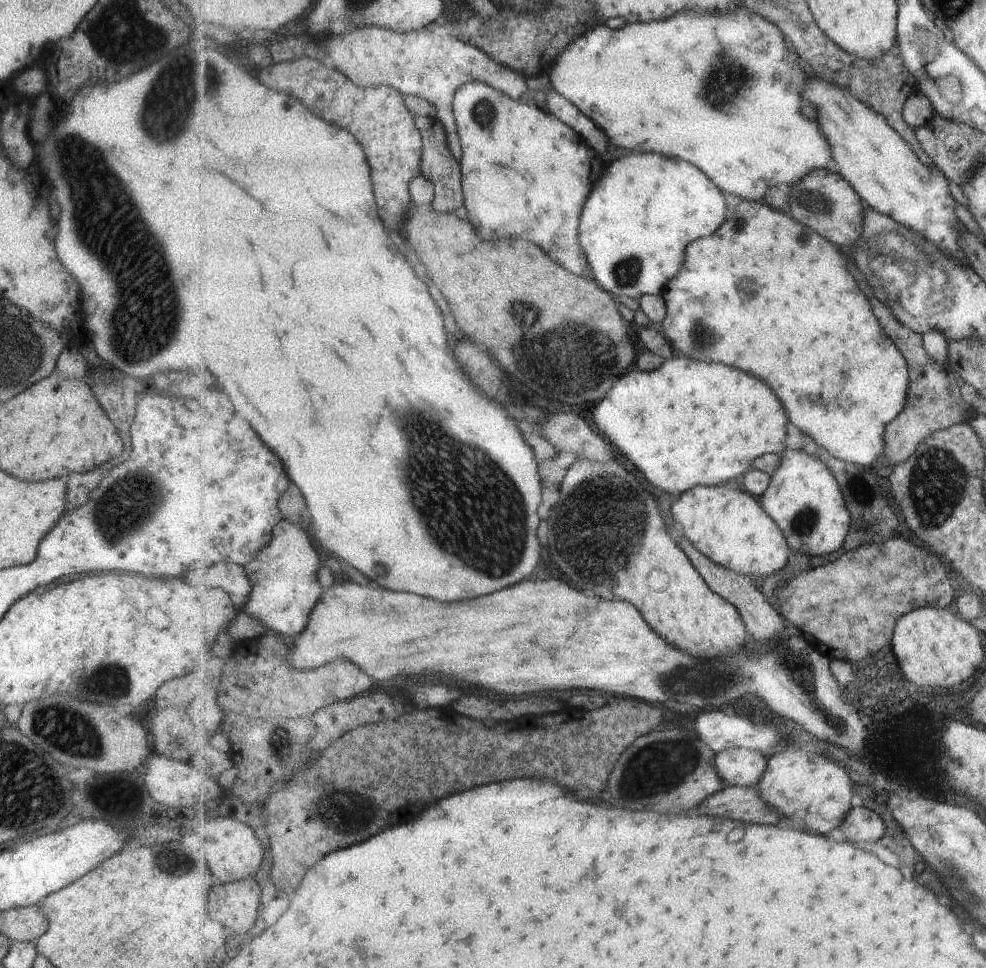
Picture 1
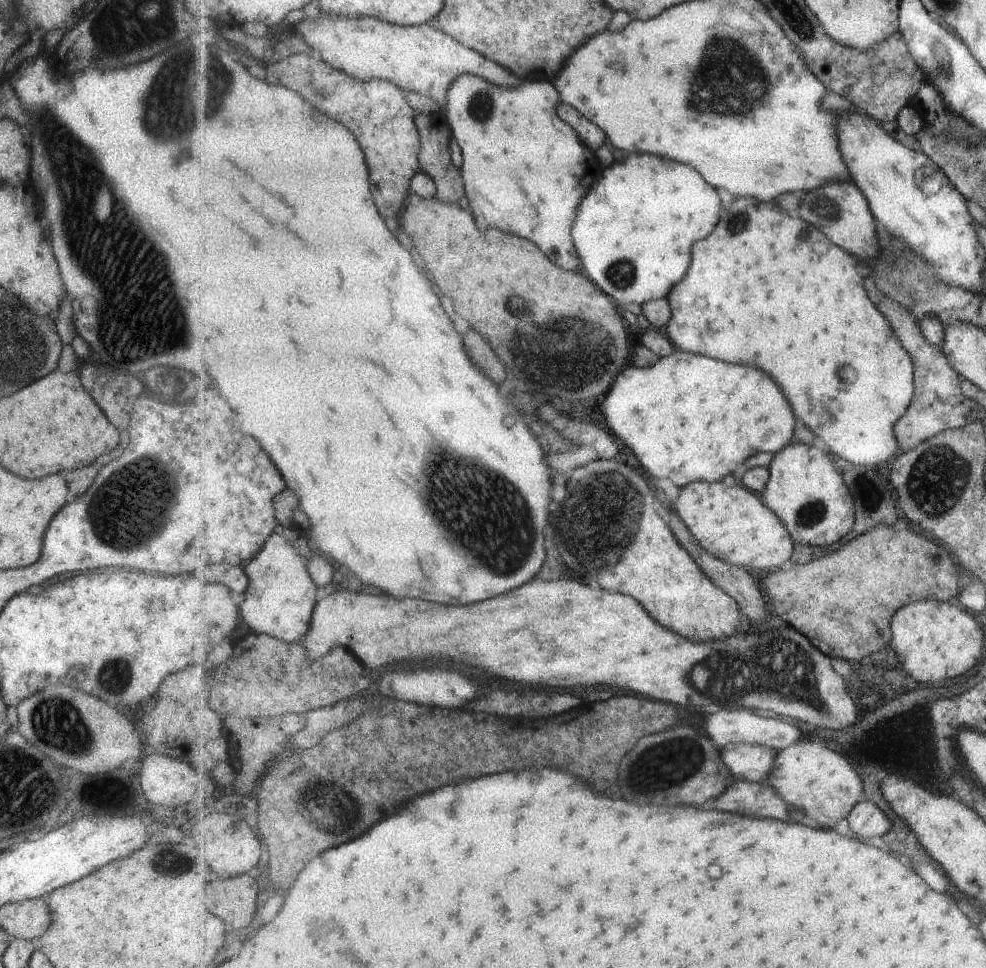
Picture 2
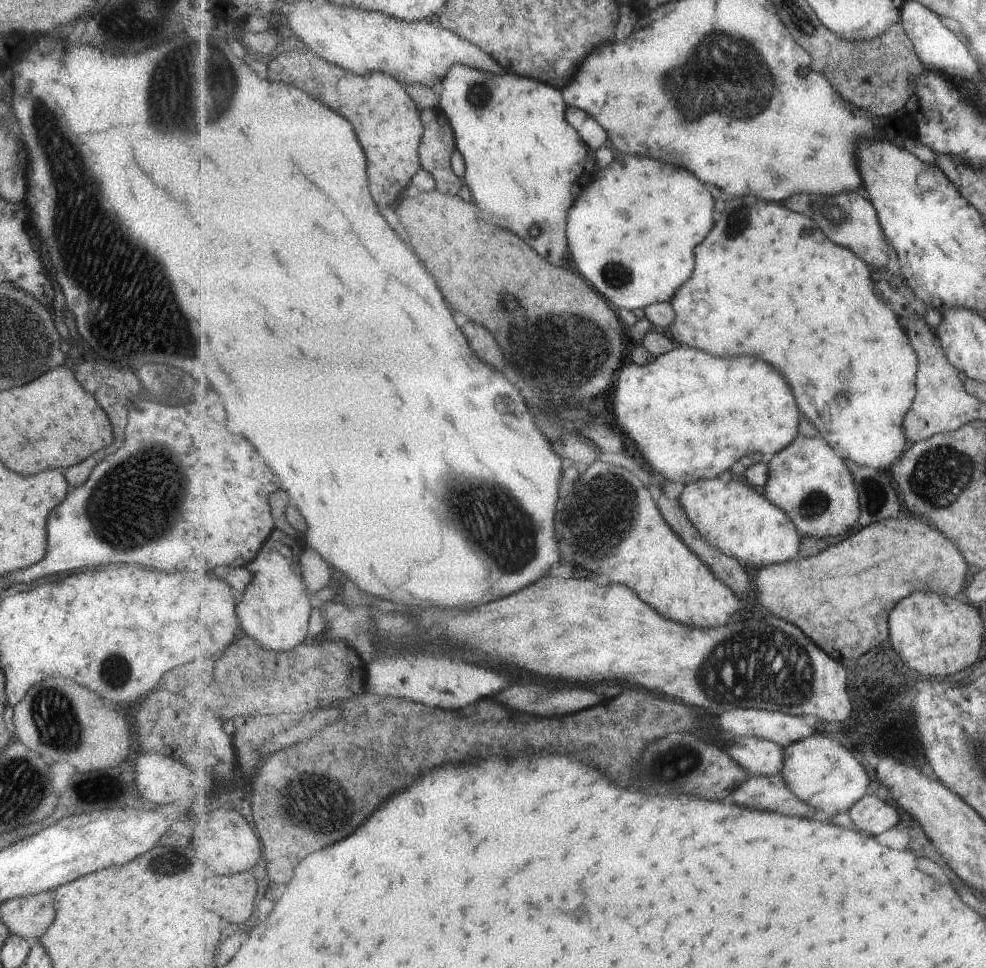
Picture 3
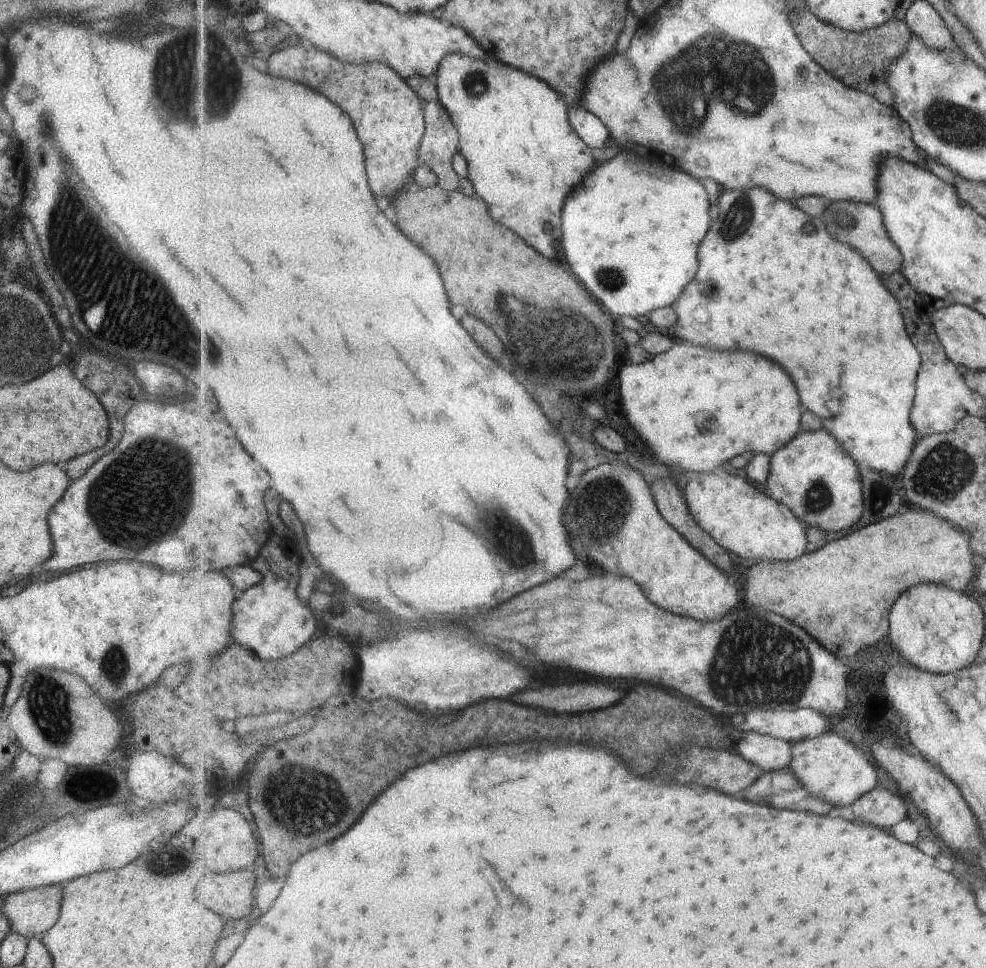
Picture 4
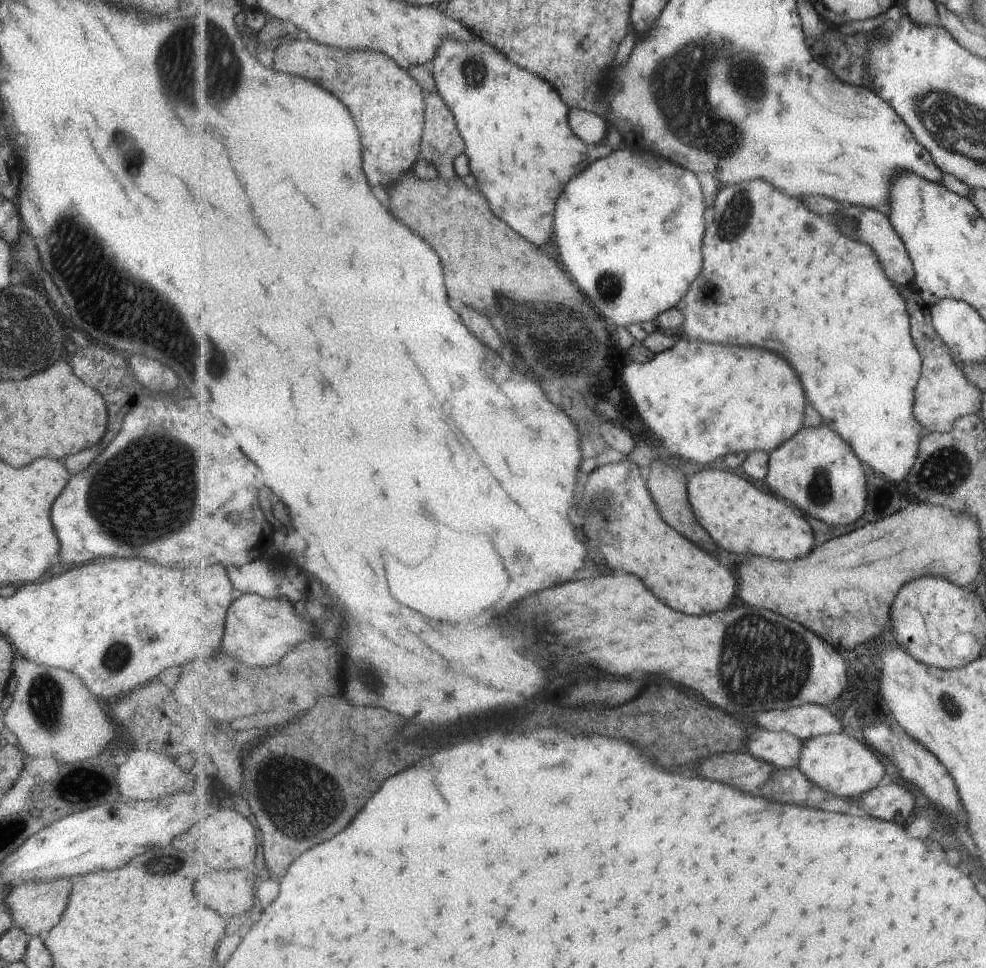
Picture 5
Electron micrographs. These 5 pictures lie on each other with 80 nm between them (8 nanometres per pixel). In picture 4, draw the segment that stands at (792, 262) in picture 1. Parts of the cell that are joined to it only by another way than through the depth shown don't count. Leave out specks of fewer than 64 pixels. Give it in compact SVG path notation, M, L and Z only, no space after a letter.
M753 188L721 196L719 218L699 246L699 262L695 280L672 304L678 314L676 340L712 349L753 350L777 360L791 372L803 406L821 418L823 428L860 465L893 476L901 472L920 437L910 418L922 356L905 330L901 304L883 286L873 266L867 266L865 256L849 244L833 240L819 218L809 218L791 202Z

